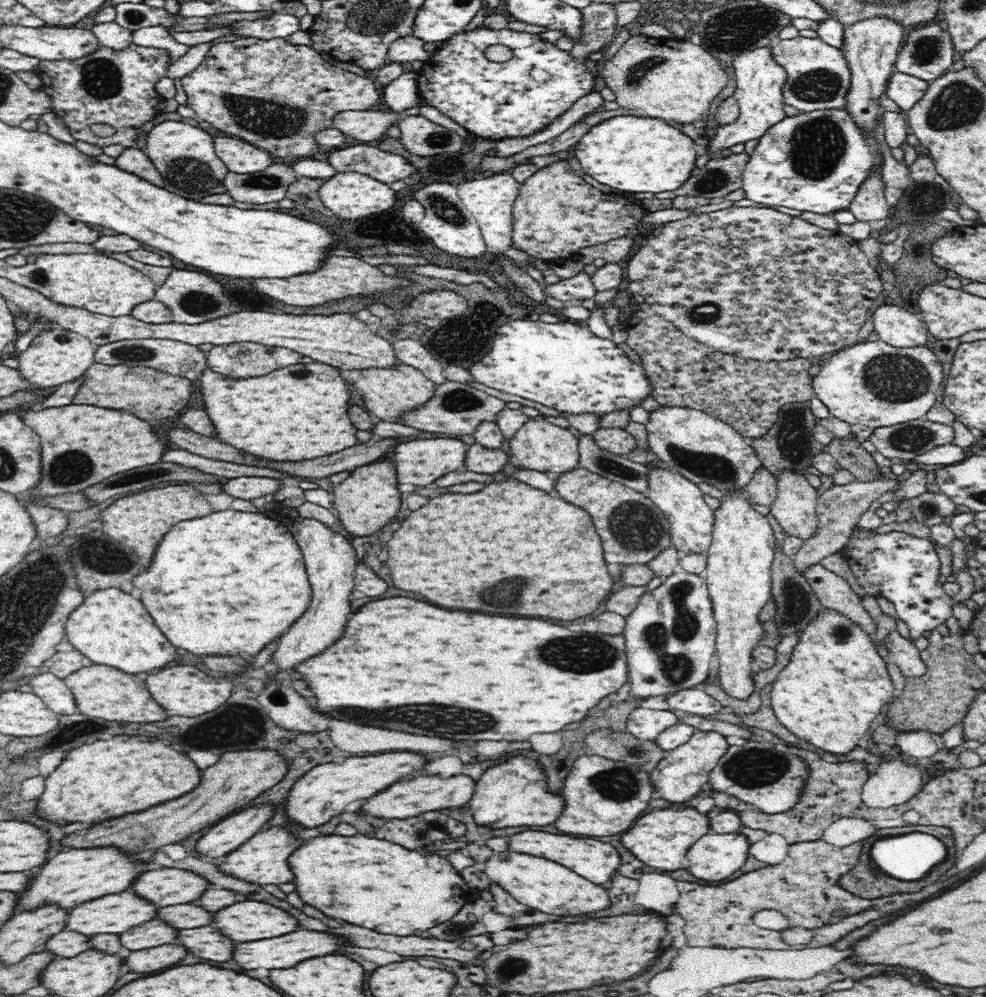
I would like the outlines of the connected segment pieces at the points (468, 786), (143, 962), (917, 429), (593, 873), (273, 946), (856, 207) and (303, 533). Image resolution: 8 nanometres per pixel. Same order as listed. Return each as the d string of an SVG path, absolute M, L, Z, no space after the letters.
M420 776L414 778L410 782L402 782L402 784L392 784L386 790L378 792L376 796L372 796L362 808L362 814L368 816L376 816L376 818L412 818L423 812L430 810L449 809L465 805L469 802L474 794L474 780L470 776L452 776L452 778L438 778L438 776Z
M161 944L156 948L144 948L130 951L123 962L130 972L156 972L162 968L168 968L176 964L180 958L184 958L184 948L174 944Z
M925 418L914 419L894 426L874 428L869 440L882 456L899 462L926 454L936 446L950 444L954 440L954 429Z
M529 829L513 835L508 846L507 850L510 852L542 856L546 860L554 860L594 884L604 884L606 880L610 880L610 876L616 872L616 868L621 863L621 856L618 856L619 852L612 845L598 841L593 837L562 836L562 834L546 834L546 832L536 832L536 830Z
M300 930L300 932L292 932L292 934L284 934L280 938L266 938L260 942L242 942L234 946L234 956L232 962L244 970L254 970L254 968L266 968L266 970L274 970L274 968L292 968L294 964L308 960L308 958L316 958L316 956L324 956L324 954L332 954L336 950L340 950L340 940L330 936L330 934L322 934L322 932L312 932L312 930Z
M876 168L860 186L856 192L851 206L847 209L854 213L857 221L879 221L891 216L891 208L884 197L881 168Z
M296 517L292 524L292 534L302 550L308 582L312 588L312 600L308 610L288 628L288 632L278 640L272 654L272 664L282 672L294 670L304 660L322 654L338 638L342 638L350 610L350 596L355 596L355 567L358 564L354 547L340 533L332 531L316 519Z

